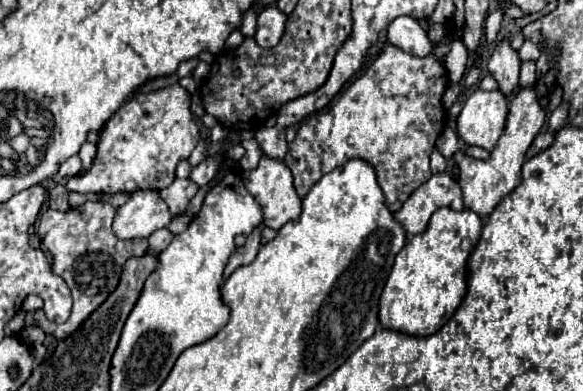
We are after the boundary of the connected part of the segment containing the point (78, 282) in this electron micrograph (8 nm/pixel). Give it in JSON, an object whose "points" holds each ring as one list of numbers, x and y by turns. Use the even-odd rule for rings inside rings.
{"points":[[87,201,81,207,69,209,65,213,47,209,41,215,39,223,39,237,41,245,47,247,47,251,53,257,51,271,67,283,73,295,73,309,71,317,61,323,49,323,43,311,35,311,35,325,41,327,47,335,53,335,57,339,69,337,77,327,89,319,89,315,117,289,117,283,121,279,121,271,125,267,125,261,131,257,141,257,147,253,147,239,131,239,131,241,121,241,113,235,113,217,117,209,111,203,103,201],[57,329,57,335,55,335]]}

